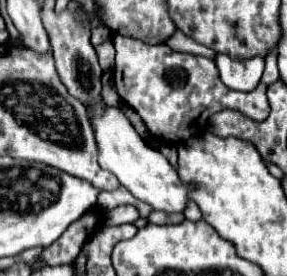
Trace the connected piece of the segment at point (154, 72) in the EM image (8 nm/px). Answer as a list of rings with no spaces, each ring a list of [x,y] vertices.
[[[124,35],[112,37],[116,51],[116,67],[114,79],[118,87],[118,95],[122,97],[122,83],[126,87],[124,103],[128,103],[146,123],[148,131],[166,143],[180,143],[188,137],[200,133],[206,127],[210,115],[220,109],[238,109],[250,119],[262,121],[270,113],[266,101],[266,85],[260,83],[258,89],[250,93],[240,93],[226,89],[218,77],[216,63],[206,57],[178,53],[168,45],[146,45],[138,39],[130,39]]]

